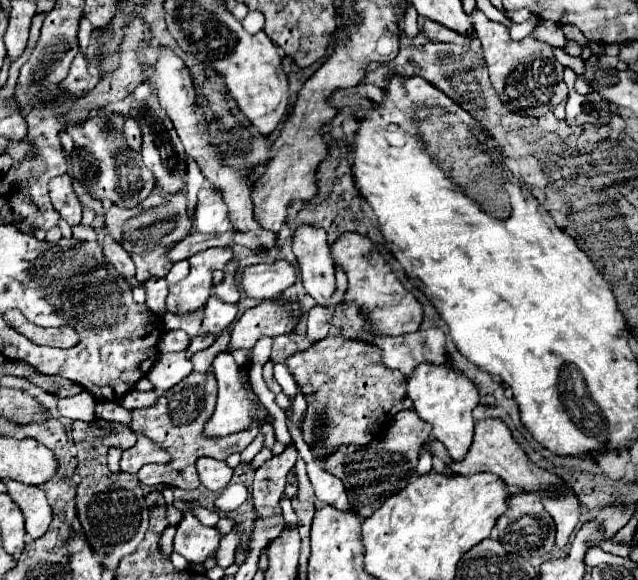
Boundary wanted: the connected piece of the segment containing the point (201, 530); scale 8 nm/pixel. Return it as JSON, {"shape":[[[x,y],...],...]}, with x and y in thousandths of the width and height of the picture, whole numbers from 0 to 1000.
{"shape":[[[288,883],[285,900],[276,910],[273,924],[273,948],[282,952],[295,969],[313,972],[335,955],[345,938],[345,917],[339,910],[317,907],[304,886]]]}

